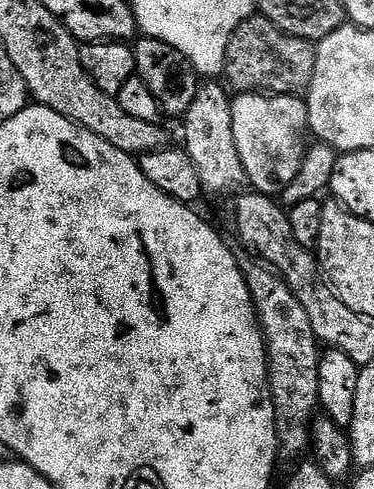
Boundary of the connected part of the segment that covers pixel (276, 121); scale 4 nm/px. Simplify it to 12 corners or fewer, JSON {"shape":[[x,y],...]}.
{"shape":[[240,93],[233,139],[248,182],[282,194],[308,148],[299,95]]}

